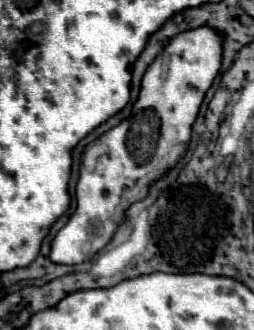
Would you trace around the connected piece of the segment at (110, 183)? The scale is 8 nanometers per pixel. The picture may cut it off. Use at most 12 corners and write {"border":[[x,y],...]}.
{"border":[[181,32],[85,154],[51,260],[91,260],[183,154],[225,36]]}

